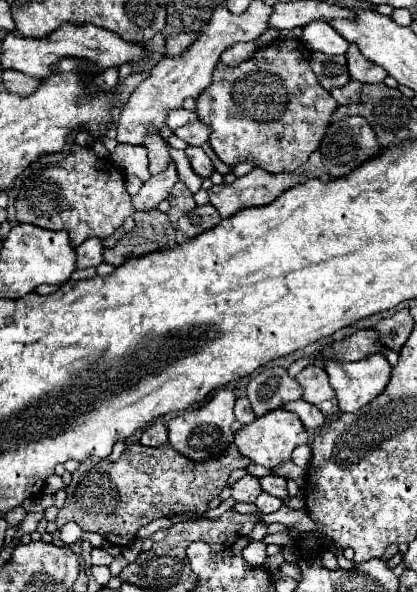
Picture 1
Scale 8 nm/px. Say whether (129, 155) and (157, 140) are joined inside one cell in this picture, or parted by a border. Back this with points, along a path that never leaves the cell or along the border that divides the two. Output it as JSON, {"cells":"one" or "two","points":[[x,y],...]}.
{"cells":"two","points":[[143,145],[147,148],[147,161],[151,175]]}

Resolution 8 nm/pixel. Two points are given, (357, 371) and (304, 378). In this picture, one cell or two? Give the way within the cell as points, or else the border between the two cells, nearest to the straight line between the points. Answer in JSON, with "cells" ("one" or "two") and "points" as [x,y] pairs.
{"cells":"two","points":[[322,364],[328,373],[329,387],[334,389],[341,413]]}

